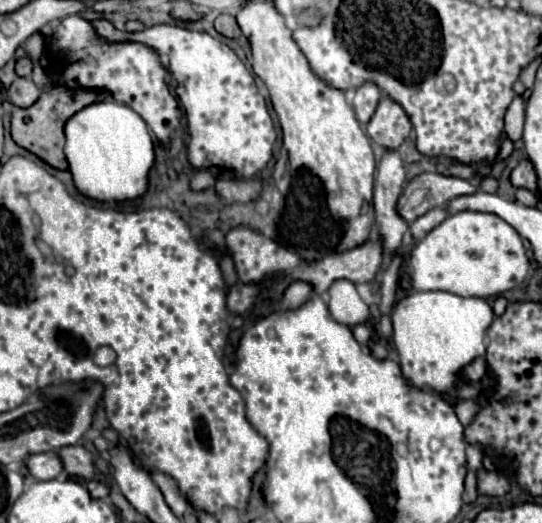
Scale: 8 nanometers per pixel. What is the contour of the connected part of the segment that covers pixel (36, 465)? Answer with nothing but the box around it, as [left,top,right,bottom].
[26,452,62,480]

